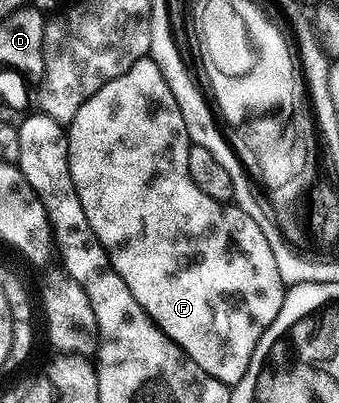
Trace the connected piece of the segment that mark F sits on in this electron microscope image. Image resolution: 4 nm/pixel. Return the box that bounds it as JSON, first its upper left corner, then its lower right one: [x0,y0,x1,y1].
[68,56,287,387]

